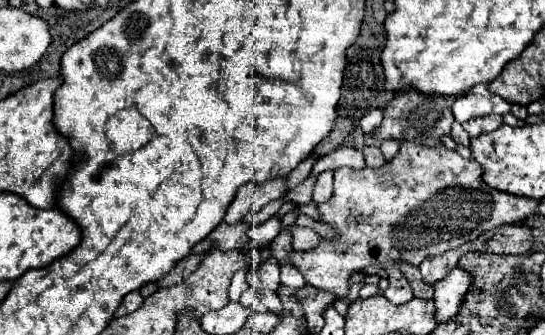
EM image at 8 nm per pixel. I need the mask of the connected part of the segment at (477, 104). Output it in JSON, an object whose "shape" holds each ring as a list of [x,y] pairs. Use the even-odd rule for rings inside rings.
{"shape":[[[478,84],[474,86],[468,94],[456,98],[454,106],[452,106],[452,112],[454,112],[454,118],[458,122],[466,122],[470,118],[476,118],[476,116],[488,116],[488,114],[508,114],[510,112],[510,104],[492,94],[488,90],[486,84]]]}

